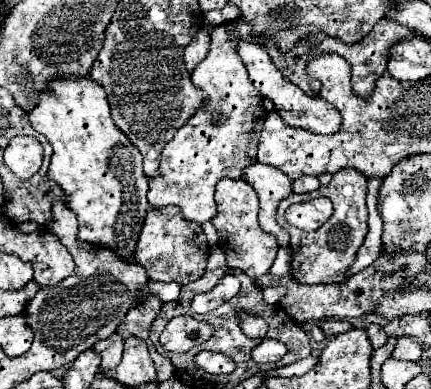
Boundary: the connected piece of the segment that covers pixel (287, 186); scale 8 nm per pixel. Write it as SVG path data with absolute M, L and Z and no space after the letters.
M254 162L254 164L250 164L250 168L246 168L244 180L260 196L260 226L264 228L264 232L274 234L278 238L280 246L288 246L290 236L276 222L276 210L278 210L278 204L294 192L290 178L274 166Z

